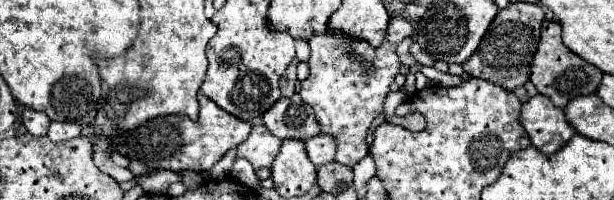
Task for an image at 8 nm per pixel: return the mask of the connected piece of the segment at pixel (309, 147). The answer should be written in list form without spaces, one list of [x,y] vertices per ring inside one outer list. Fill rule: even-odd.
[[[320,133],[312,139],[308,139],[306,141],[306,153],[316,167],[334,161],[334,137],[326,137]]]

